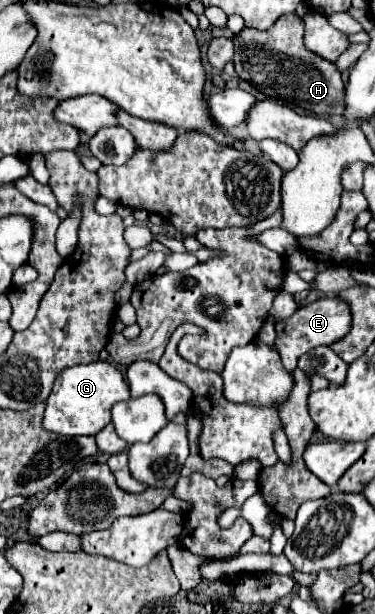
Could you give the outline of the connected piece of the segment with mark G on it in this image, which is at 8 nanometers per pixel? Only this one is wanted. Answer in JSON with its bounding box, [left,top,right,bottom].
[43,361,129,435]

